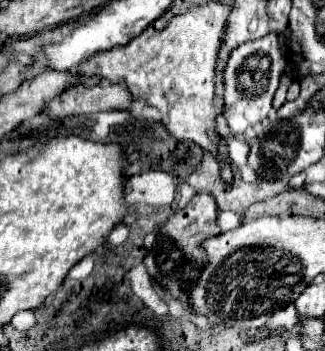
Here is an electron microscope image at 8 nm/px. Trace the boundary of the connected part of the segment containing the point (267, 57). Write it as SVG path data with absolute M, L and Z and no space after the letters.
M269 34L259 40L241 44L231 52L225 68L225 122L233 134L243 134L253 124L267 118L279 78L285 74L287 58L279 46L279 38Z

